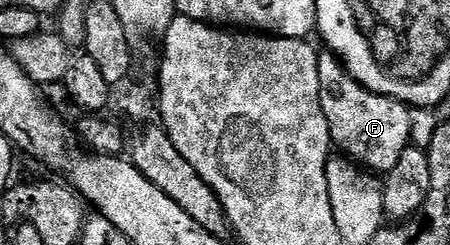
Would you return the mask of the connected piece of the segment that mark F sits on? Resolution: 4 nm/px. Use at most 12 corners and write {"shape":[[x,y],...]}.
{"shape":[[332,51],[317,63],[330,141],[389,173],[412,111],[363,88]]}

